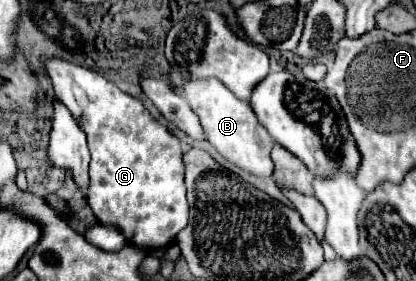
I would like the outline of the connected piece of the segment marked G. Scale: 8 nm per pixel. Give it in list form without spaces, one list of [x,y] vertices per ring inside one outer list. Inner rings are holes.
[[[47,59],[45,67],[55,95],[71,109],[87,135],[91,151],[89,207],[97,221],[117,227],[127,243],[139,249],[155,251],[173,245],[179,231],[187,227],[189,211],[179,139],[155,121],[139,99],[123,93],[103,75],[63,59]]]

